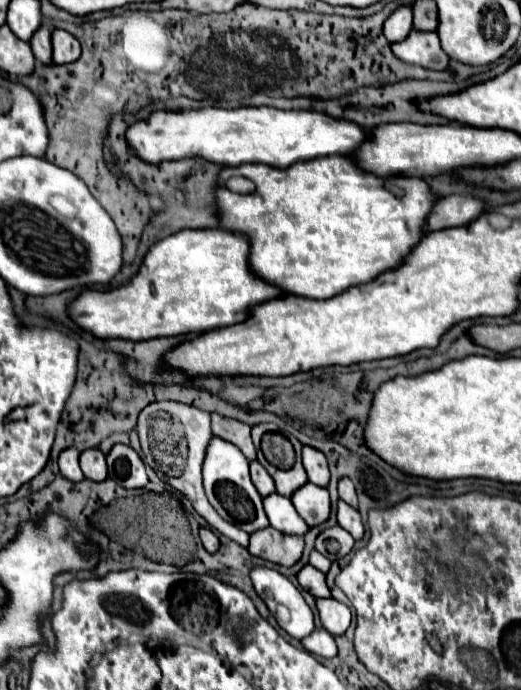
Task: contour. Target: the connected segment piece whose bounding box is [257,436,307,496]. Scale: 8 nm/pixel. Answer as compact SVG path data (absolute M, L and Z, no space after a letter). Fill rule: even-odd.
M291 436L291 442L293 442L293 446L295 446L297 460L295 460L293 468L289 468L289 470L281 470L281 468L269 464L269 462L265 460L265 456L261 454L261 450L257 452L257 460L263 462L263 466L267 468L267 472L269 472L271 478L275 480L277 492L283 494L283 496L291 496L297 488L301 488L301 486L307 482L307 472L305 472L305 468L303 468L303 464L301 464L301 442L299 442L295 436Z

